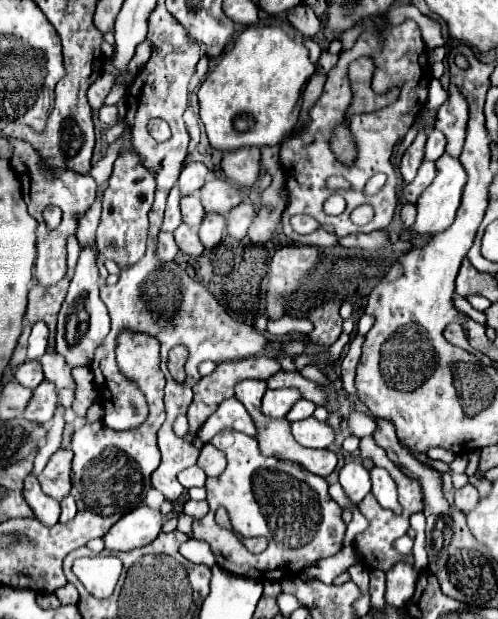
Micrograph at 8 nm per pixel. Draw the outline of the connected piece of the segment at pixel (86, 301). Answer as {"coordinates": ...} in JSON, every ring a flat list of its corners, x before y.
{"coordinates":[[86,247,80,253,74,279,70,281,68,295,64,299,64,305,58,313,58,325,56,325,56,351,66,357,66,363,70,367,88,367,94,357,94,349,102,343,102,339,110,331,110,317,106,311,106,305,102,303,98,295,98,267,96,267,96,253]]}

